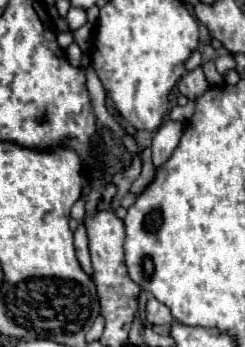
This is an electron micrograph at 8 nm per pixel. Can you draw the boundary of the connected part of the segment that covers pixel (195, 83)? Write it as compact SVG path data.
M196 67L192 73L188 73L186 77L180 79L178 89L182 95L186 95L188 99L198 99L200 95L204 95L204 91L210 87L210 83L206 81L206 75L202 71L202 67Z

